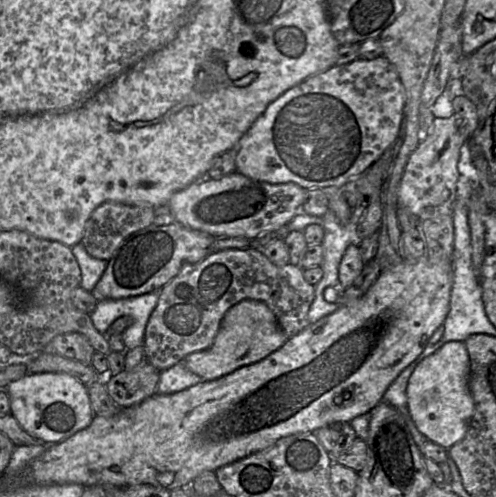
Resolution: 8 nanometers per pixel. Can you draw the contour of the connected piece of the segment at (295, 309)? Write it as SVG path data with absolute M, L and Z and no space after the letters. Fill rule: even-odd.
M253 247L214 251L196 264L185 265L169 283L159 289L157 305L148 319L144 333L147 361L163 371L190 353L209 348L226 312L242 300L259 300L267 304L286 336L292 337L310 324L308 312L314 297L315 286L305 280L303 269L298 265L276 265L260 249Z

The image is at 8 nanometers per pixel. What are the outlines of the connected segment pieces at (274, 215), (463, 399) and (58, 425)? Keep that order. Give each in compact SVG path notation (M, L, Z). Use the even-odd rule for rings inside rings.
M233 172L219 179L205 177L173 194L167 208L174 222L214 238L242 237L254 240L264 233L280 231L299 212L307 198L307 190L295 183L258 182Z
M450 341L417 365L407 384L408 409L417 429L446 450L464 438L474 414L469 377L470 359L465 343Z
M29 373L11 382L6 391L19 425L39 443L53 445L87 428L95 416L85 384L65 373Z

